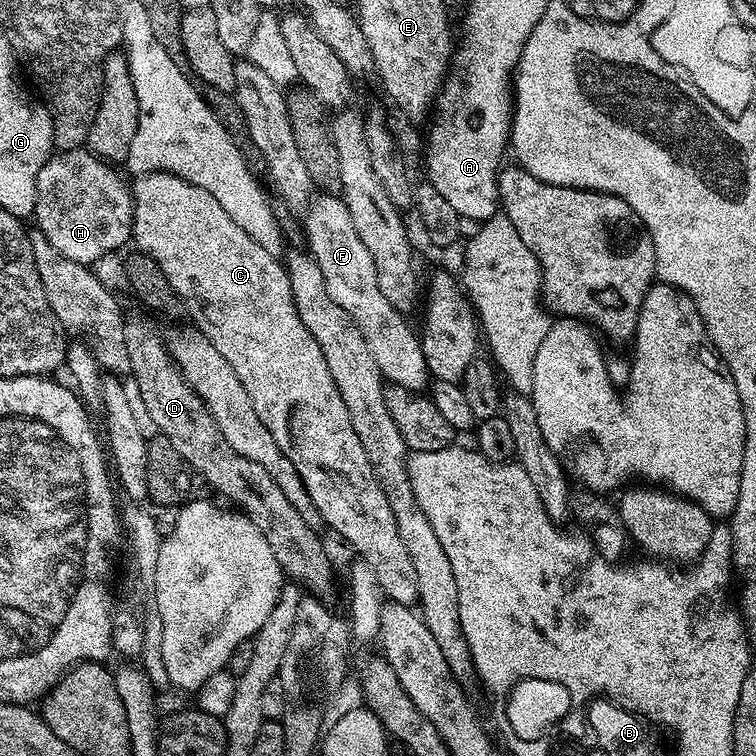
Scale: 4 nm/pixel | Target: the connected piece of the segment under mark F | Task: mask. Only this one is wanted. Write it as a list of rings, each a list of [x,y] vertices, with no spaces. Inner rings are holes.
[[[336,194],[313,195],[308,201],[304,216],[304,230],[308,234],[307,251],[318,262],[318,267],[322,270],[322,278],[326,282],[326,294],[350,314],[354,326],[366,338],[366,346],[370,350],[370,355],[374,357],[374,362],[378,362],[378,370],[388,384],[399,384],[401,388],[409,390],[420,390],[429,383],[430,369],[424,350],[422,340],[419,335],[412,333],[411,328],[404,320],[405,317],[394,306],[390,306],[390,301],[382,295],[382,290],[378,290],[378,274],[374,274],[374,258],[370,258],[370,250],[366,250],[362,238],[358,238],[358,230],[354,230],[354,222],[350,219],[350,210],[346,210],[343,199]]]

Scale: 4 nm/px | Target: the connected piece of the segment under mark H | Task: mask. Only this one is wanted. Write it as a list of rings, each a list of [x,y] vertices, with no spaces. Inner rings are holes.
[[[87,147],[75,148],[69,152],[57,151],[38,170],[36,179],[35,227],[66,258],[79,264],[95,265],[95,260],[103,258],[107,252],[120,248],[132,240],[132,190],[129,181],[123,180],[117,170],[107,160],[100,159]]]

